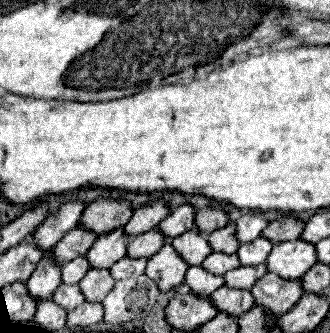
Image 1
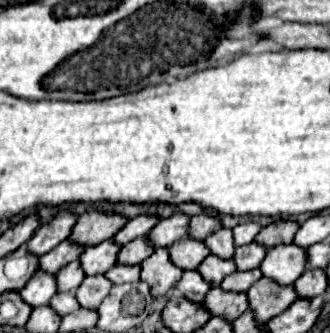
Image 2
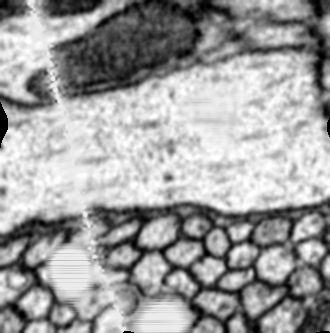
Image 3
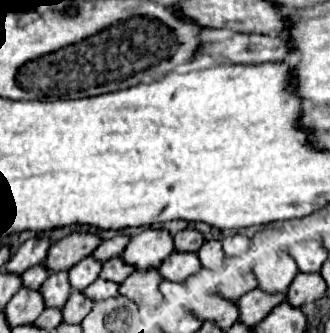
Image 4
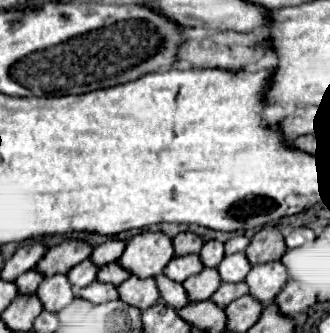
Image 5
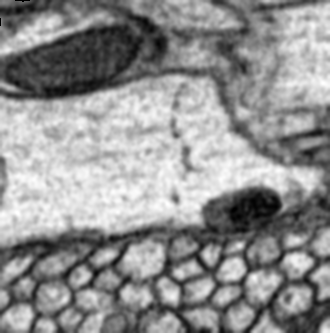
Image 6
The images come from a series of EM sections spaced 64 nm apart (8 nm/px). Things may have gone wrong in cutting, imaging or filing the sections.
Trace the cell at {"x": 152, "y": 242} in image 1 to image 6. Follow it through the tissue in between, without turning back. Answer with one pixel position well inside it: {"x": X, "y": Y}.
{"x": 107, "y": 280}

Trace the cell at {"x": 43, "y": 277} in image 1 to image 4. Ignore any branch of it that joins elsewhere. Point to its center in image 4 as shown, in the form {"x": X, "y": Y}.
{"x": 26, "y": 306}

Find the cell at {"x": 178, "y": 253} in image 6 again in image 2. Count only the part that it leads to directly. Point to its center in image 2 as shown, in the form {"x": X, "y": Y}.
{"x": 202, "y": 225}

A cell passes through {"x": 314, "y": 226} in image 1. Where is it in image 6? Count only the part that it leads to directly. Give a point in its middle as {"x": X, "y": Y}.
{"x": 294, "y": 240}

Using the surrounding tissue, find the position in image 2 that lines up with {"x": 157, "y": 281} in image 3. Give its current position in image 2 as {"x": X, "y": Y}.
{"x": 159, "y": 287}

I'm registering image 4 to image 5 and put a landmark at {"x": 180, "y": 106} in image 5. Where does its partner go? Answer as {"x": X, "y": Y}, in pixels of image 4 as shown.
{"x": 176, "y": 109}

